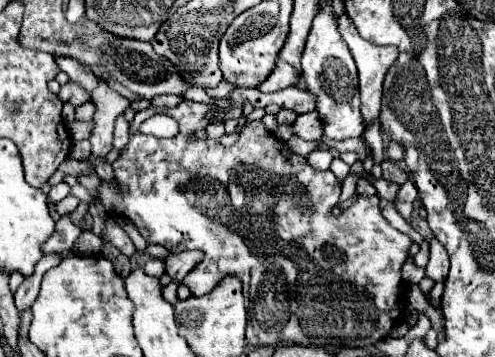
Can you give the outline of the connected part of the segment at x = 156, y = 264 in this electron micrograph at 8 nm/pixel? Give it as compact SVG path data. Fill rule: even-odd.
M151 258L144 264L143 269L149 276L160 278L165 273L164 260Z

